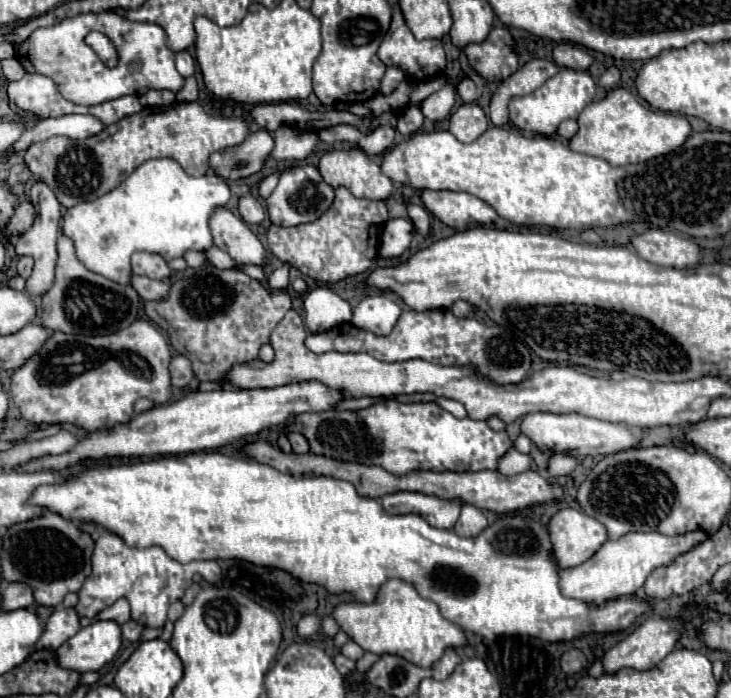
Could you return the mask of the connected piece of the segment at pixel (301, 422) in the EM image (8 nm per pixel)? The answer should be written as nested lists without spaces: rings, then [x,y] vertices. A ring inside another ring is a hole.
[[[385,401],[361,411],[331,409],[323,413],[301,413],[287,431],[301,433],[313,455],[361,465],[381,465],[397,477],[411,471],[495,471],[497,461],[513,445],[505,431],[493,431],[485,421],[457,419],[437,403],[403,405],[399,401]]]

